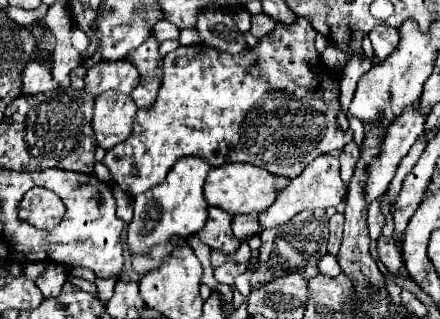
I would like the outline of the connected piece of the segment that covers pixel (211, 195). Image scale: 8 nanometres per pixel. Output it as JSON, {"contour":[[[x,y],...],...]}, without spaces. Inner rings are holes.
{"contour":[[[229,163],[221,167],[213,167],[205,181],[205,199],[211,207],[219,207],[231,215],[239,213],[261,213],[273,205],[277,191],[289,185],[289,179],[273,175],[261,167],[253,167],[249,163]]]}

